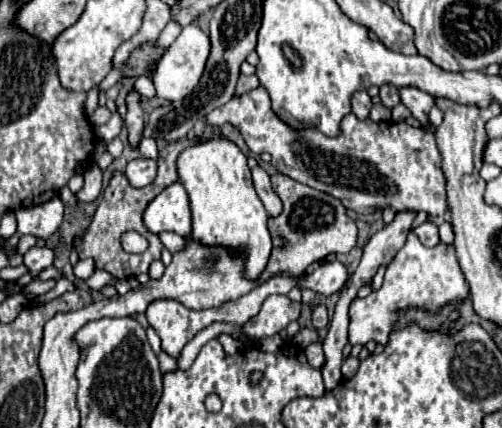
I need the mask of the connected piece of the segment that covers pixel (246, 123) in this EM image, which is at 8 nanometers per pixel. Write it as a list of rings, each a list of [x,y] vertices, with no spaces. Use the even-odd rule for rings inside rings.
[[[256,87],[248,91],[248,95],[234,95],[226,105],[208,113],[208,123],[212,127],[222,127],[224,123],[232,123],[244,137],[246,145],[254,153],[268,151],[272,155],[272,165],[282,173],[292,177],[294,181],[324,191],[342,201],[346,209],[354,209],[356,213],[374,213],[374,209],[390,207],[394,213],[398,211],[426,211],[430,217],[442,215],[446,209],[446,189],[444,175],[440,169],[440,153],[436,149],[436,141],[432,133],[424,133],[408,123],[390,123],[390,121],[372,121],[356,119],[356,115],[348,113],[340,123],[338,137],[326,137],[322,131],[314,127],[294,129],[284,123],[274,111],[268,93],[264,87]]]

